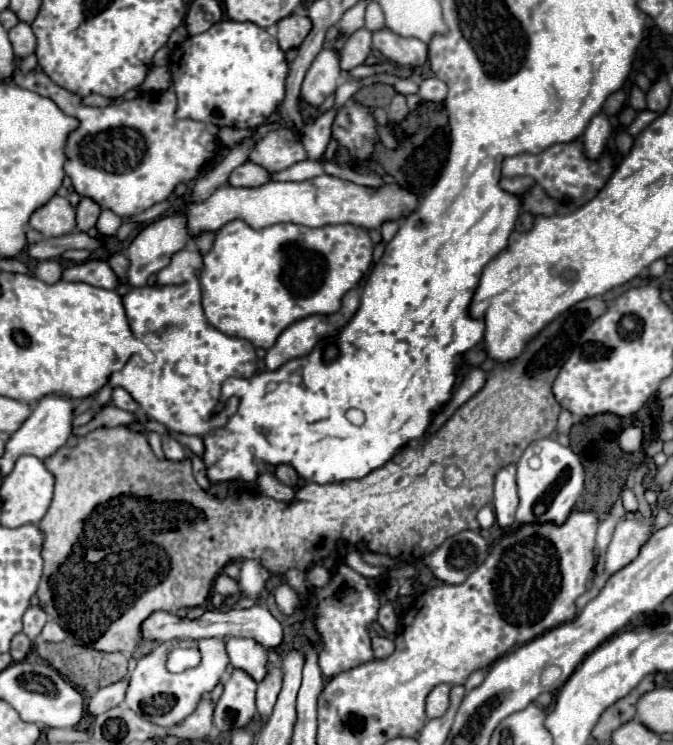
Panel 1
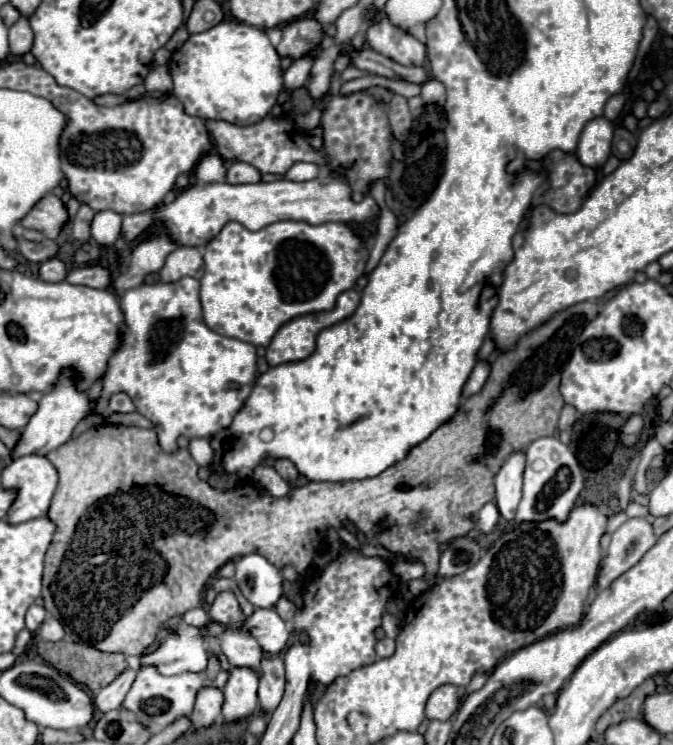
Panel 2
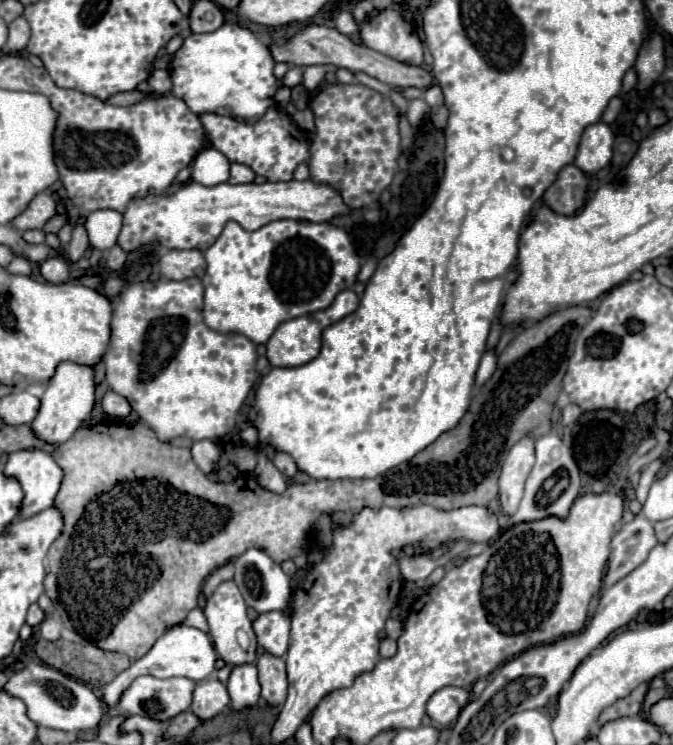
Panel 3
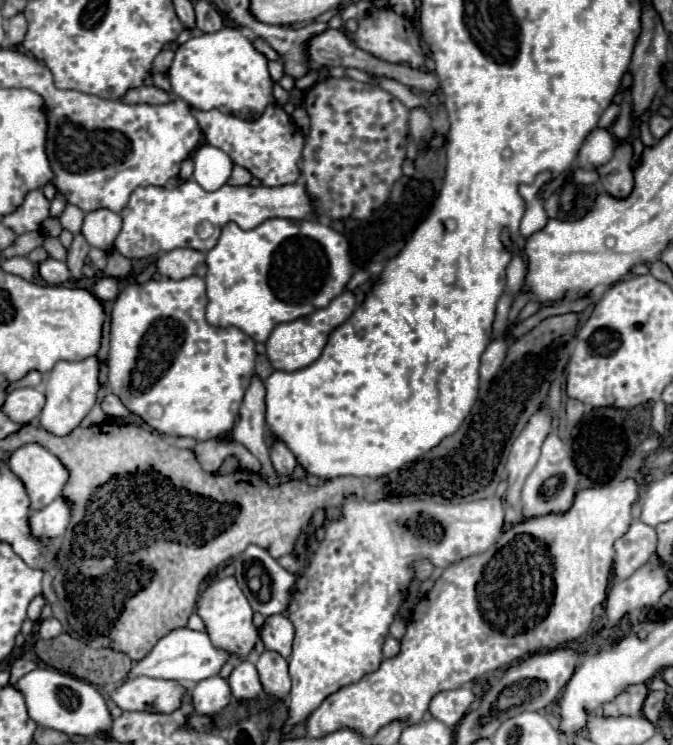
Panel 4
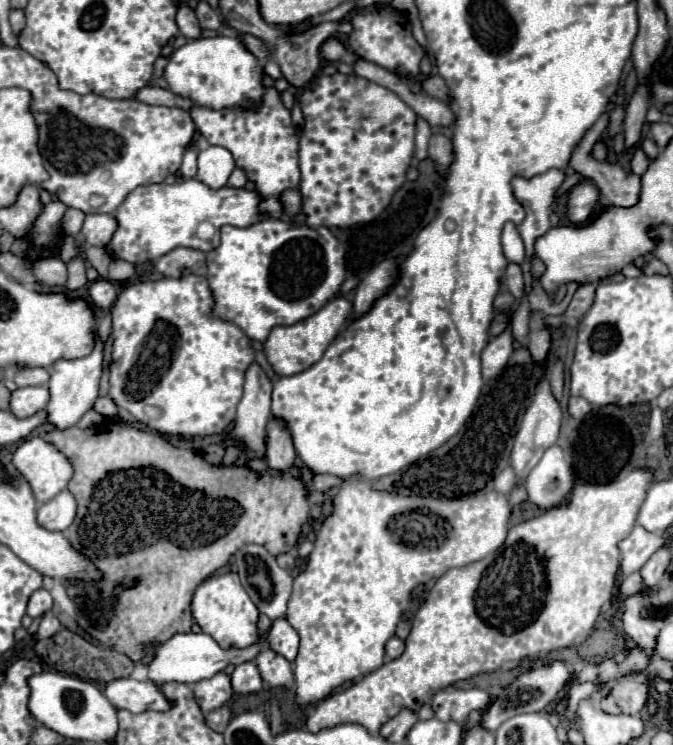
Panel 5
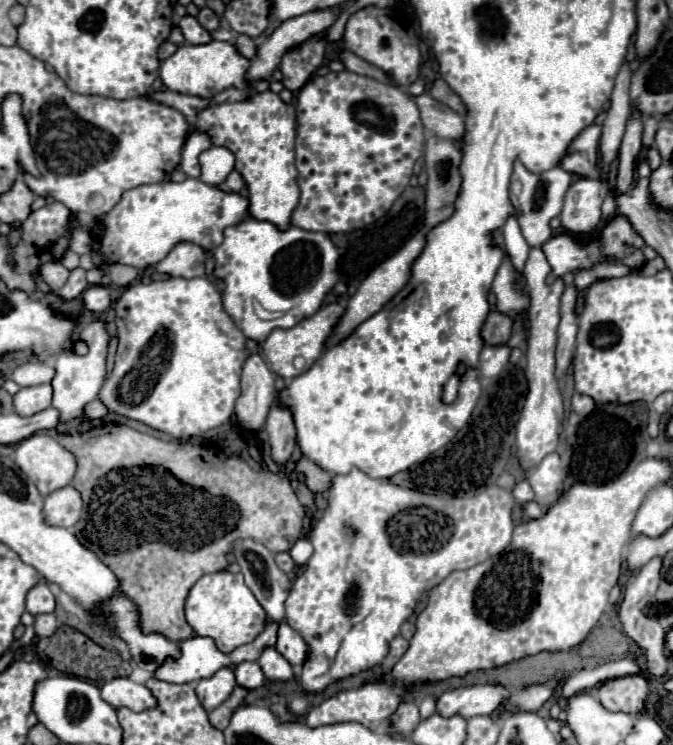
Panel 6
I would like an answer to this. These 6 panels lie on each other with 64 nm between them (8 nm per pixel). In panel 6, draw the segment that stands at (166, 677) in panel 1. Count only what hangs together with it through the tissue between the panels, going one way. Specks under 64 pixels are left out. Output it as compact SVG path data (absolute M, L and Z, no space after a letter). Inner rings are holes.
M114 678L102 686L102 698L114 708L130 708L134 712L142 712L146 708L156 708L156 698L150 688L144 684L136 684L130 678Z

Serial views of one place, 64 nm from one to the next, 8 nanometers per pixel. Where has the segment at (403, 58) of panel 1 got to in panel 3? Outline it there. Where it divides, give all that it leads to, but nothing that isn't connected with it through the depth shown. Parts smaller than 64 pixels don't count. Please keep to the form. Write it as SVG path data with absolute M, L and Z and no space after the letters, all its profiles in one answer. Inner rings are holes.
M392 8L376 12L370 20L360 24L362 42L398 62L420 66L424 60L424 46L414 26Z

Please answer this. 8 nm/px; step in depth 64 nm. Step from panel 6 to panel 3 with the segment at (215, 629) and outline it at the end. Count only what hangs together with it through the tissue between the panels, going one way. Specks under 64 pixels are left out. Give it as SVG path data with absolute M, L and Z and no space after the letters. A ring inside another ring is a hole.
M222 582L216 592L206 600L204 606L204 616L208 618L208 626L210 626L210 636L216 642L216 652L232 666L238 664L252 664L256 660L256 634L252 632L252 620L246 614L246 604L244 598L240 596L240 590L236 588L234 582ZM242 630L242 634L248 636L248 642L238 640L238 632Z

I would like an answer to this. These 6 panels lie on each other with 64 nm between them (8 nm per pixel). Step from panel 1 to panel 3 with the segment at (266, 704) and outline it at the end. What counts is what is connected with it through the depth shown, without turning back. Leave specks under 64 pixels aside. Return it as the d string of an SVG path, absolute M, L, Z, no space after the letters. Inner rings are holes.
M264 652L258 658L256 668L258 668L260 686L262 686L260 696L270 706L280 706L284 702L284 696L288 694L288 678L286 678L284 658L278 658L278 656Z

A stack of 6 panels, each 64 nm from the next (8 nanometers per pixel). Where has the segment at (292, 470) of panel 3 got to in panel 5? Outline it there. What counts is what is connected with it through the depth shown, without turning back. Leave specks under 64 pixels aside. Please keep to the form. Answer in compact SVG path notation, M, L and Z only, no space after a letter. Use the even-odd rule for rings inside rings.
M270 418L270 424L268 424L266 456L268 456L270 470L278 470L278 472L288 472L296 460L292 438L288 436L288 430L284 428L284 424L276 418Z

